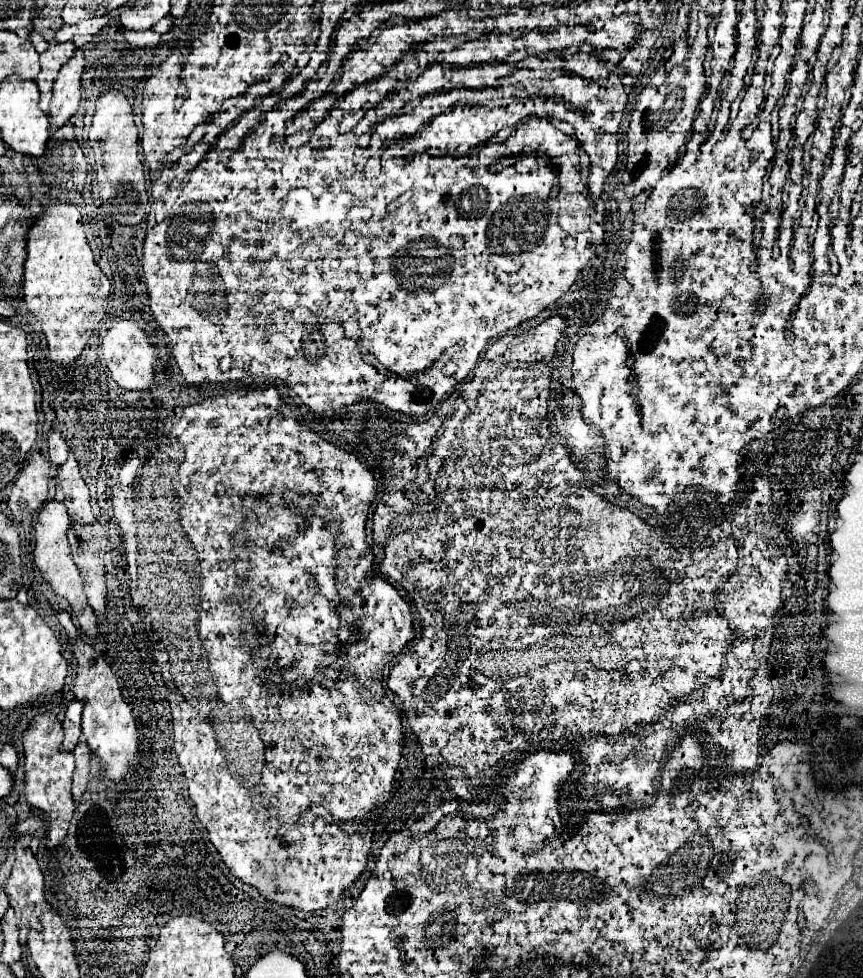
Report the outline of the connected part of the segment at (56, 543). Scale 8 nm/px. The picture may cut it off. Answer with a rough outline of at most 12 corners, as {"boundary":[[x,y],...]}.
{"boundary":[[48,501],[36,521],[34,563],[50,589],[98,637],[72,561],[70,517]]}

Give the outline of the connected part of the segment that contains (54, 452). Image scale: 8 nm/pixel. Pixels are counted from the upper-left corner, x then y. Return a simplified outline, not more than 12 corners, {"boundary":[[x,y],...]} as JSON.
{"boundary":[[52,429],[48,439],[48,459],[62,465],[68,447],[60,431]]}

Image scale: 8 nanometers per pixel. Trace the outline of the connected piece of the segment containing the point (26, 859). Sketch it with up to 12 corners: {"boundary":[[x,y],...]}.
{"boundary":[[16,843],[4,891],[14,911],[44,901],[44,875],[26,845]]}

